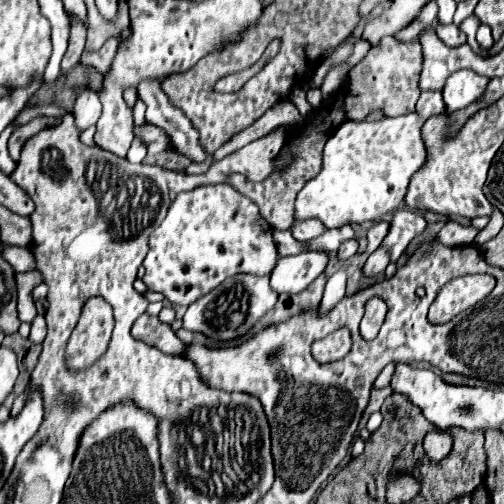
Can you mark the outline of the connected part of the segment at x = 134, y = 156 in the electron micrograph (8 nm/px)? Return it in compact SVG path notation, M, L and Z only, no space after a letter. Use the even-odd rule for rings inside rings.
M135 138L132 142L132 148L128 150L128 156L126 158L128 158L128 162L138 164L138 160L142 160L146 154L146 145L139 138Z

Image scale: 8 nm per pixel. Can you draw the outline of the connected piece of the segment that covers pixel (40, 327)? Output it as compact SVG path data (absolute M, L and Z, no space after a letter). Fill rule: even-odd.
M36 316L36 320L32 322L32 332L30 332L30 340L34 344L42 344L46 338L46 322L44 316Z

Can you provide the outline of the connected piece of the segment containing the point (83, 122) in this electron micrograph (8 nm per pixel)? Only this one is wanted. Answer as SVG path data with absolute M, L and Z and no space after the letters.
M84 88L78 92L76 104L72 108L72 114L76 118L76 126L80 130L86 130L90 126L94 126L102 114L102 104L98 100L98 94L90 88Z

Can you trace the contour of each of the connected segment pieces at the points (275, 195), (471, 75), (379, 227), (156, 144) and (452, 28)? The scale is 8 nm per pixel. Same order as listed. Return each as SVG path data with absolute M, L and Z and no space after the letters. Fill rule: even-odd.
M386 36L378 44L370 48L360 64L352 68L348 74L348 86L340 86L336 94L322 100L318 108L310 112L308 118L302 120L302 126L294 126L288 130L288 148L292 162L286 168L276 170L276 176L268 176L264 182L250 182L240 174L228 176L228 184L238 192L244 192L258 208L260 214L270 222L274 230L288 230L294 222L294 200L296 194L304 188L304 184L322 170L322 150L326 140L348 120L364 122L366 116L374 110L382 110L384 116L394 118L402 114L414 112L416 100L420 96L420 72L422 72L422 48L414 42L400 42L394 36Z
M458 70L452 76L448 76L442 88L448 112L456 112L460 108L466 108L474 100L478 100L484 94L488 82L490 82L488 78L478 76L472 70Z
M378 222L378 224L374 224L370 230L368 230L368 254L372 254L374 250L378 250L378 246L382 244L382 240L386 238L386 234L388 234L388 228L390 228L390 224L388 222Z
M136 126L136 136L140 136L146 144L148 144L148 154L158 154L158 152L164 152L172 146L172 138L162 130L162 128L156 128L156 126Z
M436 24L436 34L450 48L458 48L458 46L466 44L466 34L456 24L450 24L450 26Z

